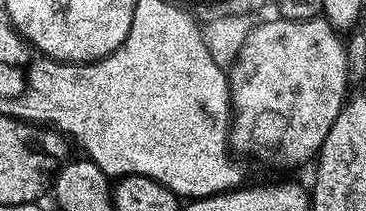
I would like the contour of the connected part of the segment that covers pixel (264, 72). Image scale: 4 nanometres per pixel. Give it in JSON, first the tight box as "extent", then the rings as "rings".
{"extent":[229,16,349,165],"rings":[[[322,16],[314,17],[312,21],[285,21],[282,19],[274,19],[275,21],[267,21],[264,25],[259,25],[250,30],[247,39],[236,56],[235,64],[229,69],[229,80],[231,82],[231,104],[233,106],[233,137],[243,149],[252,149],[255,153],[264,153],[267,157],[272,157],[275,161],[284,161],[287,165],[299,165],[302,161],[307,161],[316,156],[321,147],[321,143],[325,143],[325,135],[329,135],[329,127],[333,127],[333,119],[337,119],[337,115],[341,111],[344,101],[349,96],[349,78],[347,71],[346,49],[344,38],[340,36],[334,25]]]}

